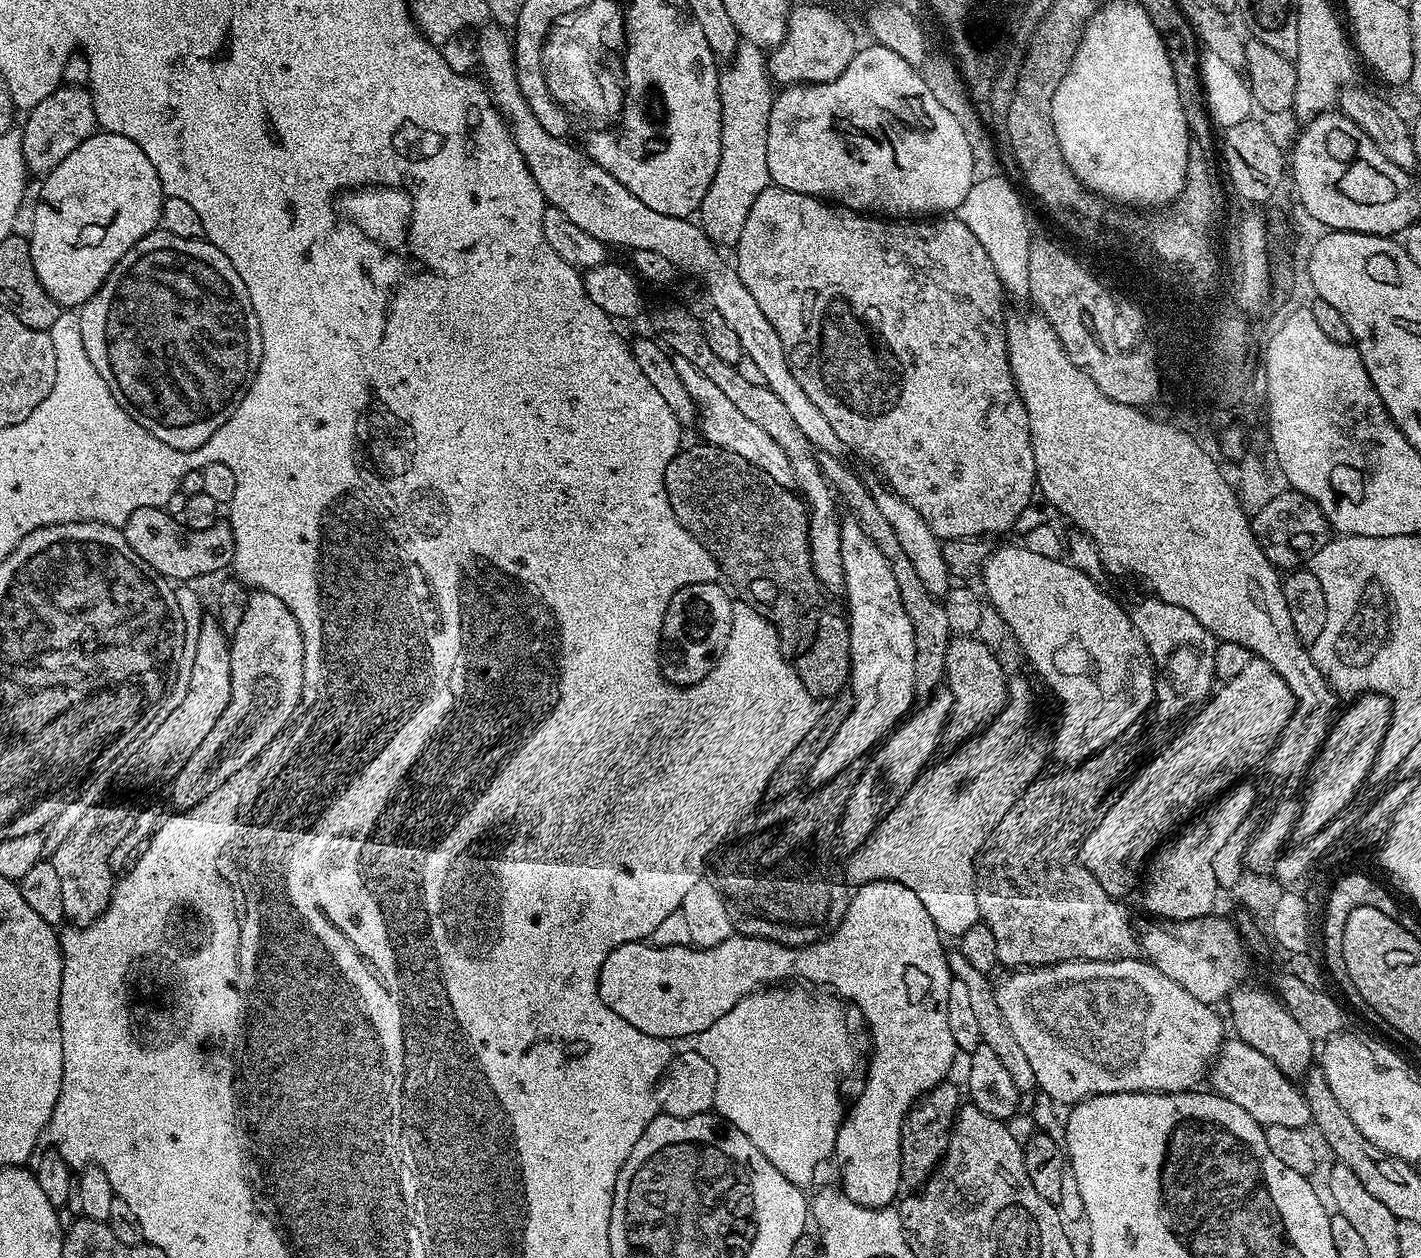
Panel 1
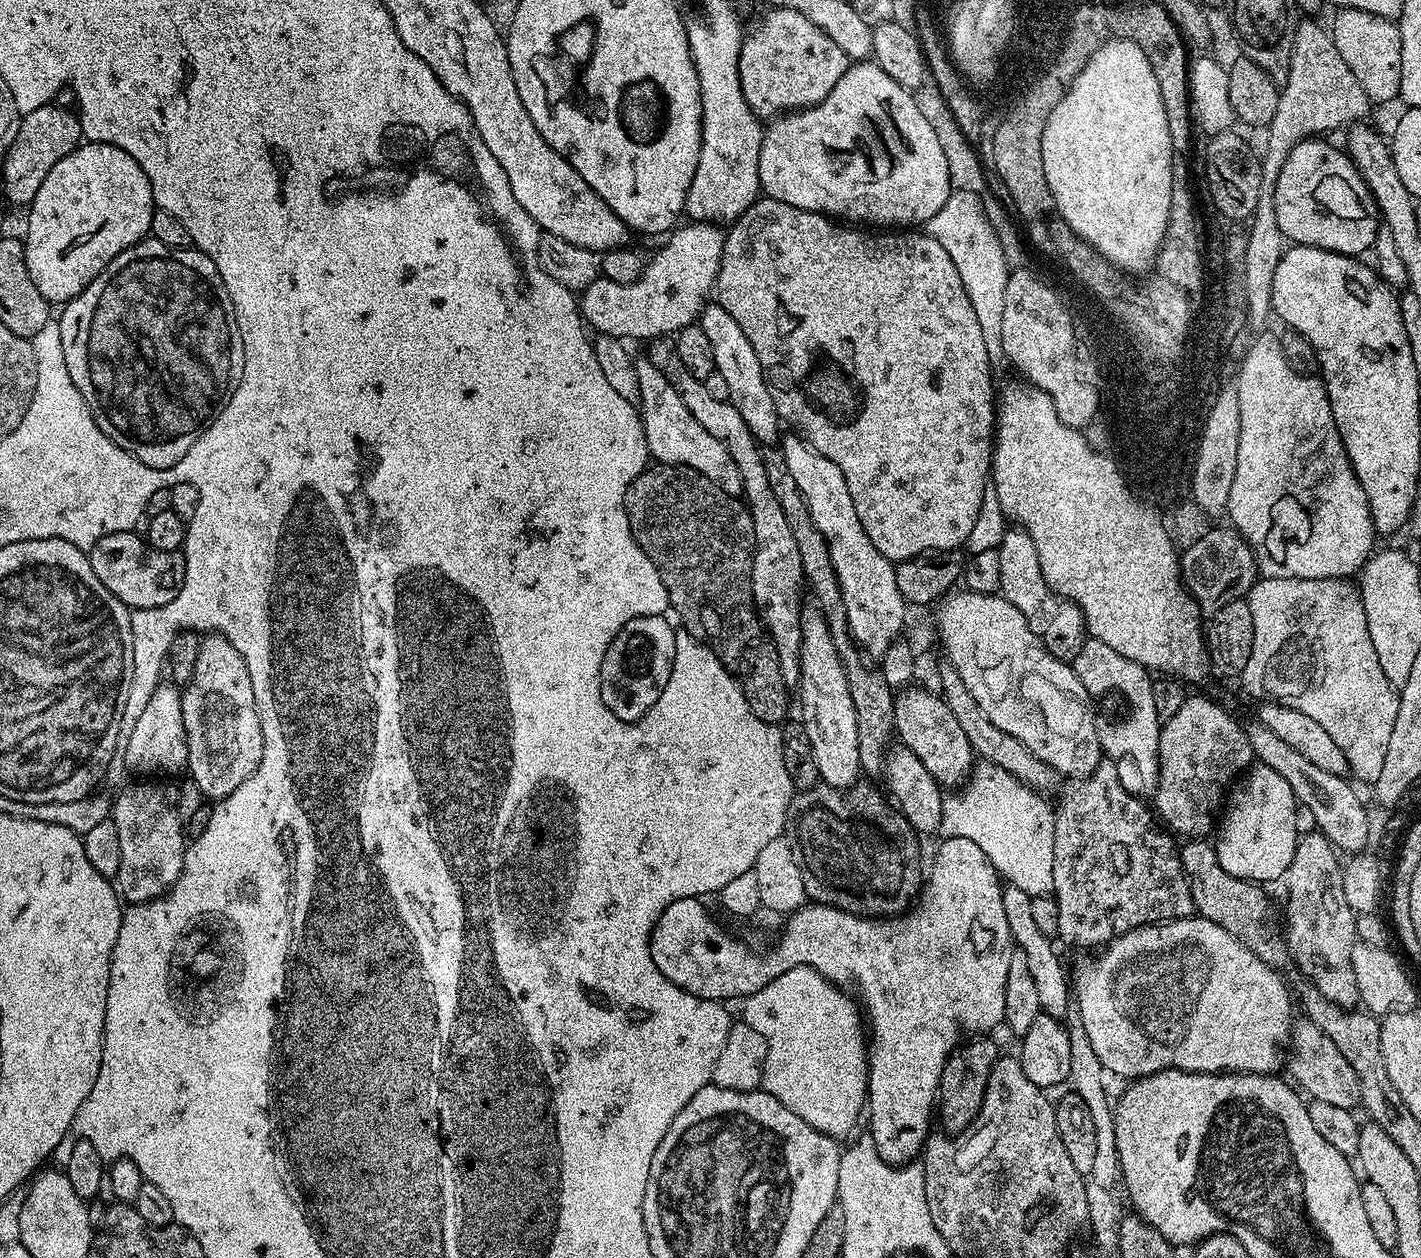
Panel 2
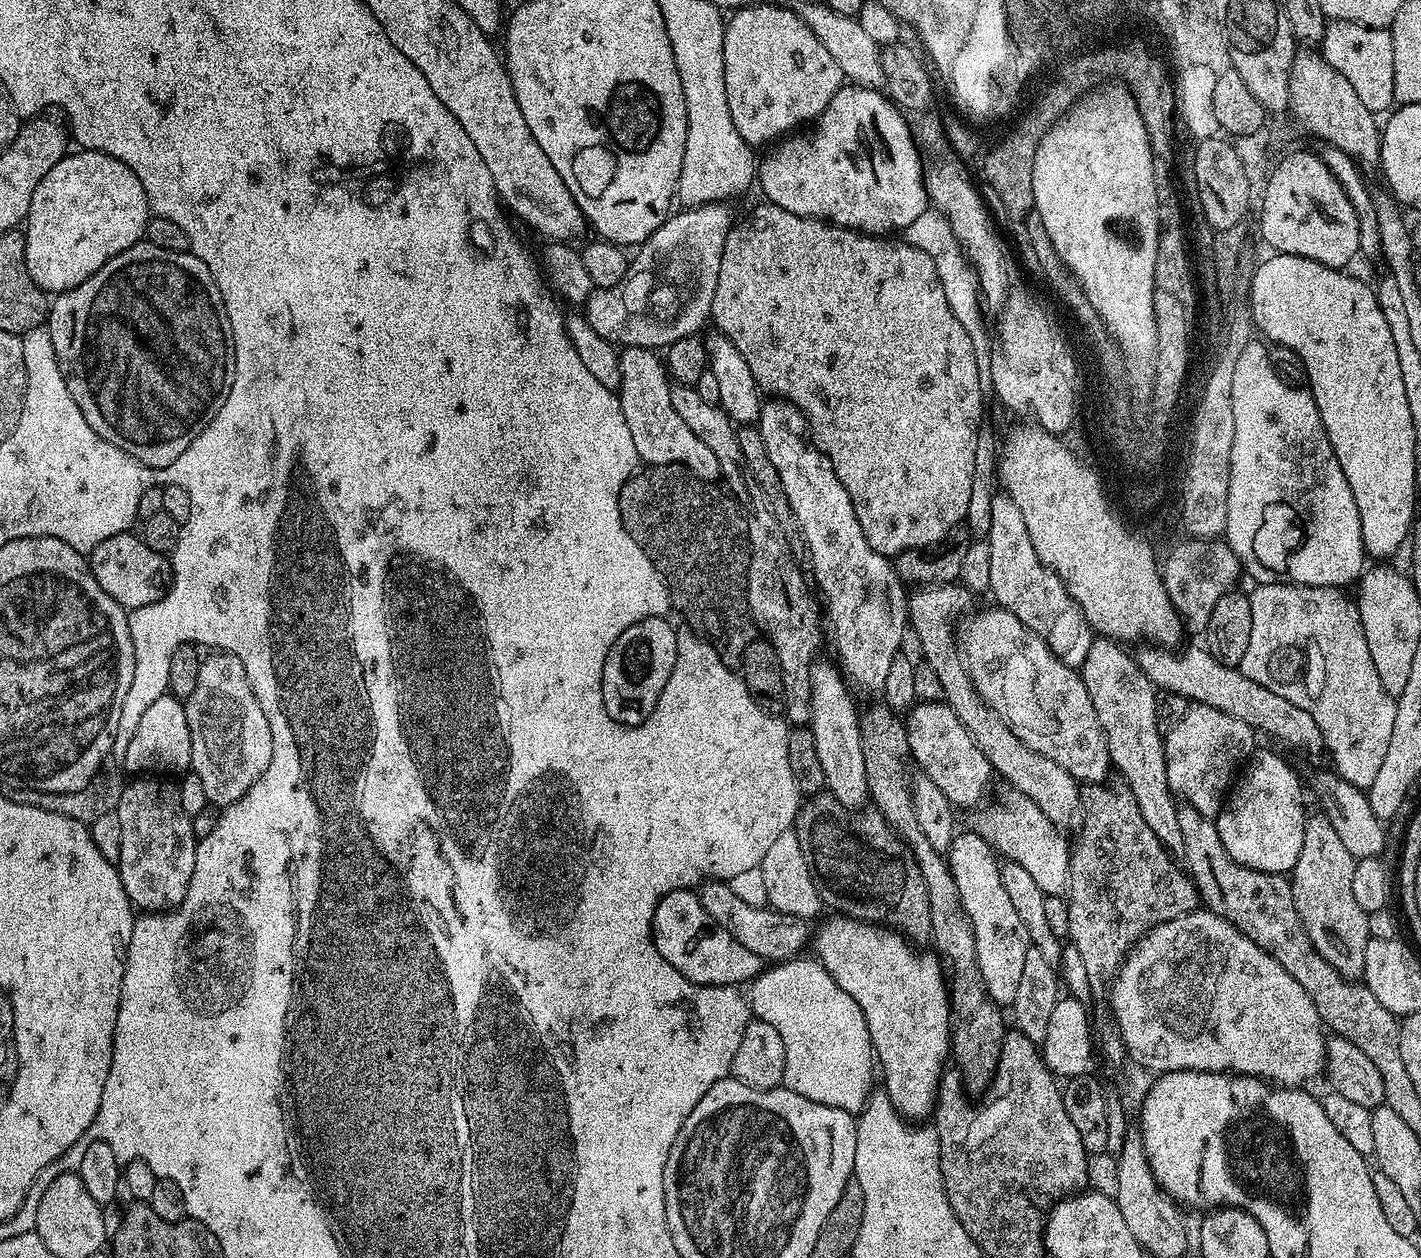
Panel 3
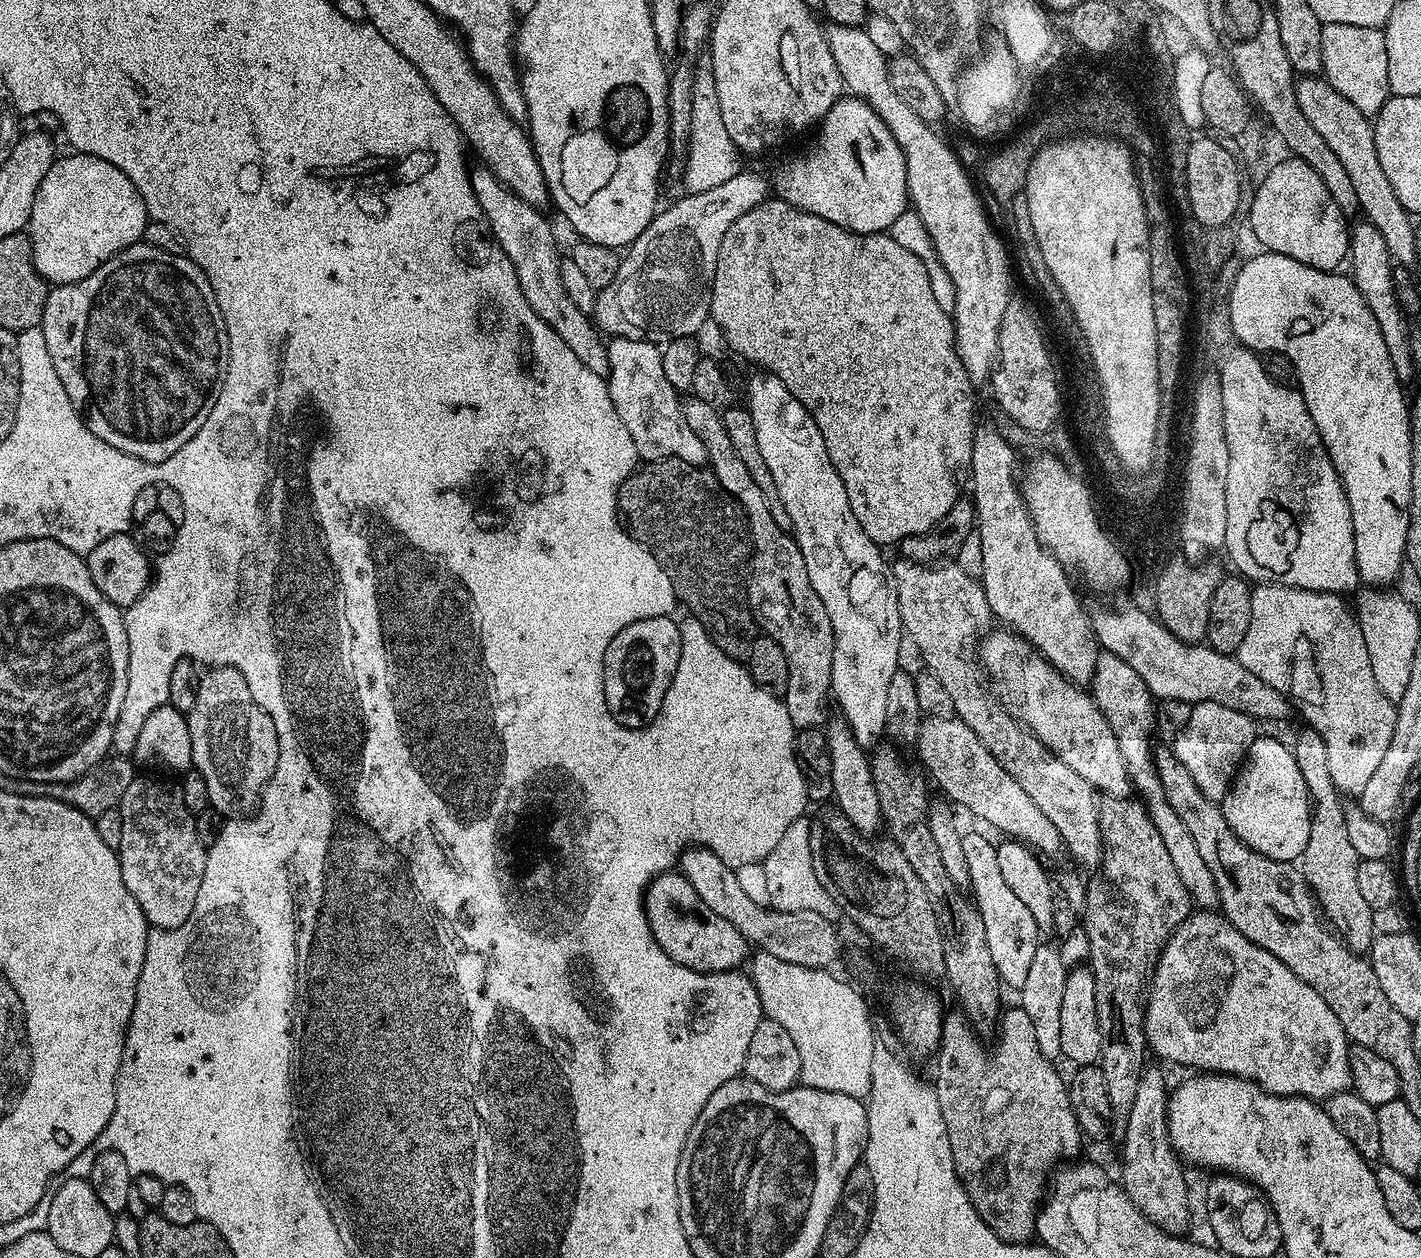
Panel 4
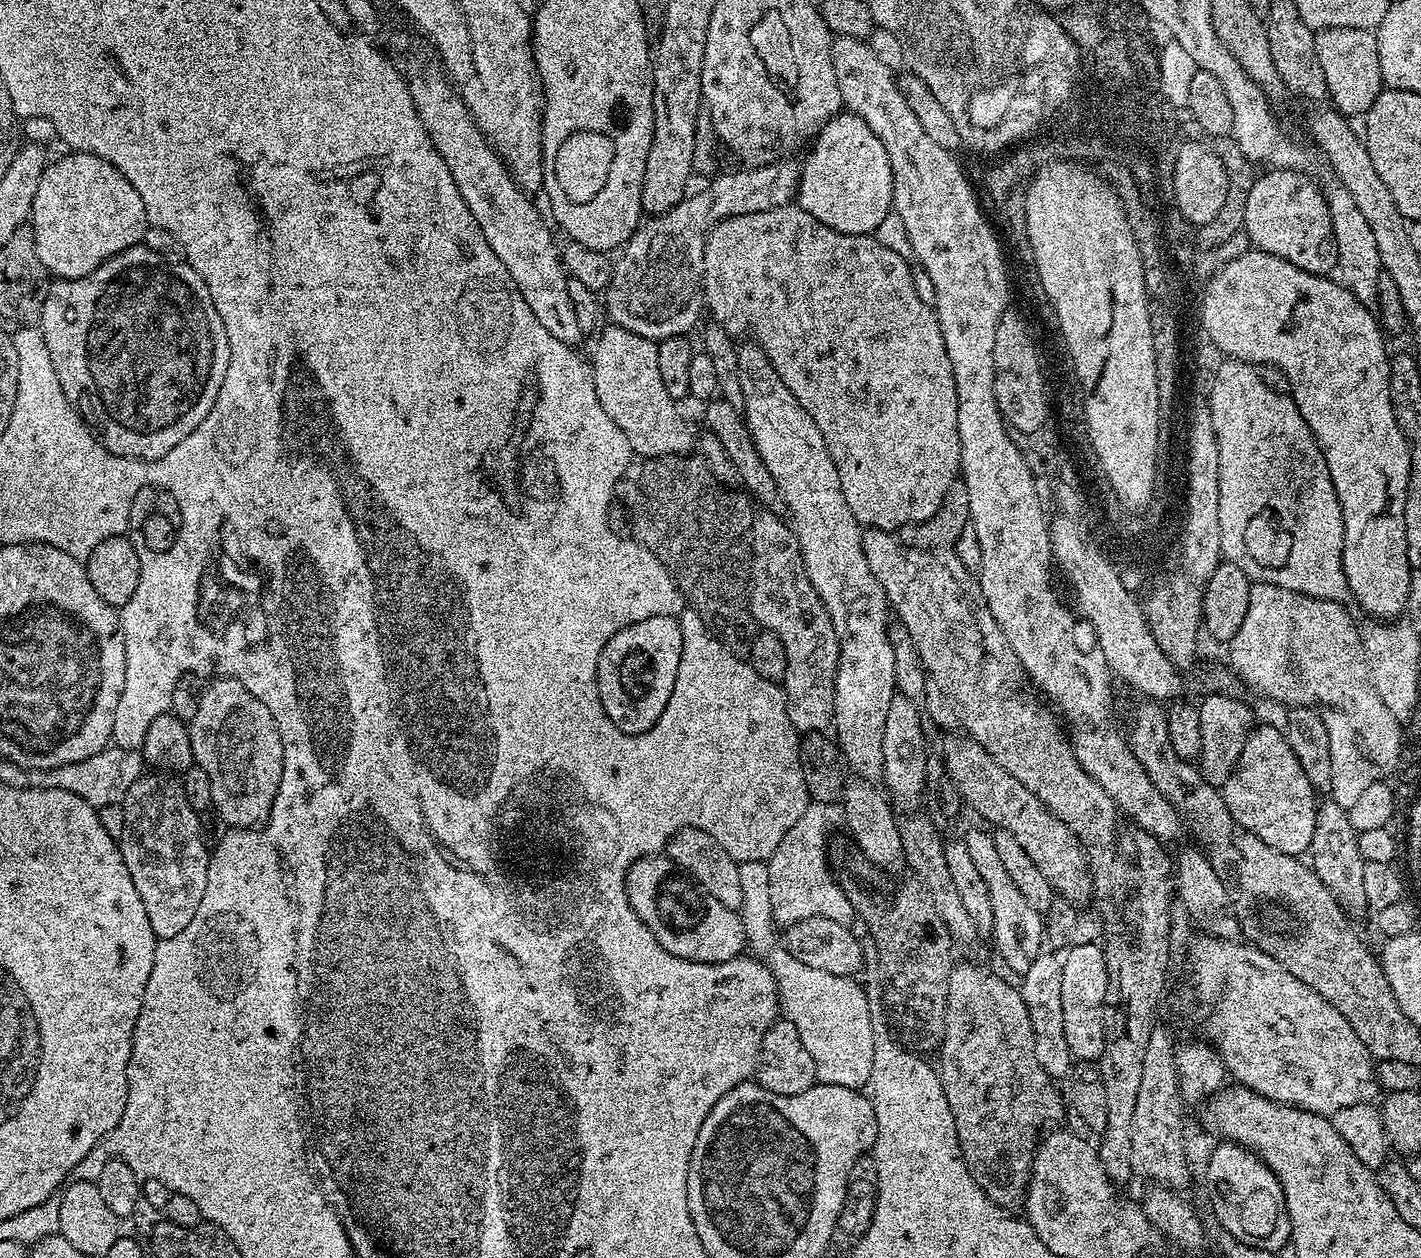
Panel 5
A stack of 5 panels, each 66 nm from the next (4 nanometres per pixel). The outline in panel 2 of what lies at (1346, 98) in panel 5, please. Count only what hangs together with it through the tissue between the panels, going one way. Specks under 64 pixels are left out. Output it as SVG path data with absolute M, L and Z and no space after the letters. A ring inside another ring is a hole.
M1343 8L1337 11L1330 33L1346 65L1358 79L1358 84L1367 94L1369 101L1390 102L1400 95L1401 80L1401 34L1399 25L1394 27L1394 36L1380 36L1380 32L1368 30L1368 22L1376 24L1389 24L1391 19L1385 16L1374 16L1369 12L1357 8ZM1366 18L1366 20L1364 20Z

